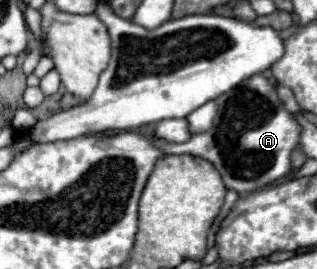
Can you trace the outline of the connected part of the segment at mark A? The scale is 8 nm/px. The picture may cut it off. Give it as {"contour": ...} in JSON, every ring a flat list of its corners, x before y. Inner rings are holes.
{"contour":[[255,74,231,92,219,96,217,106,219,112,207,132,193,134,191,140,183,144,157,140,159,148,163,148,165,154,191,154,209,160,219,170,225,186,237,194,255,192,287,178,293,170,291,156,301,148,301,124,279,100,277,88,263,74]]}

